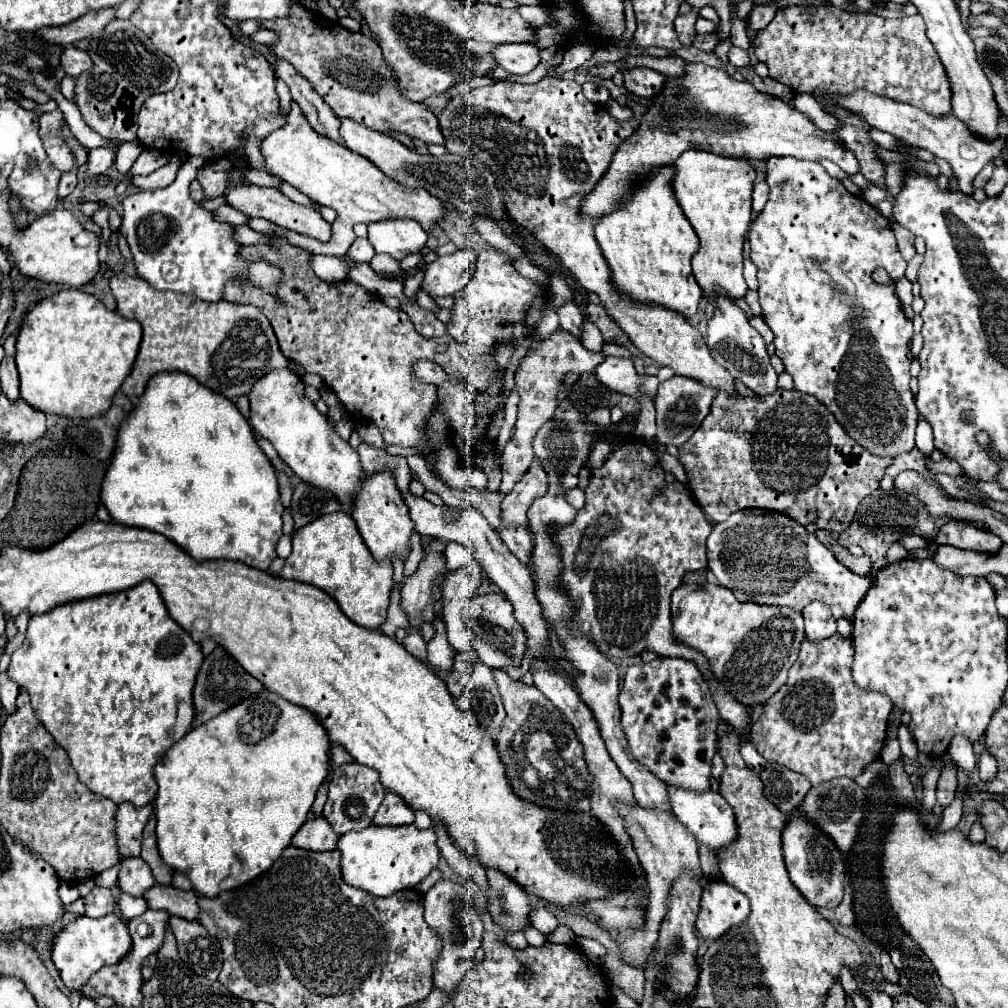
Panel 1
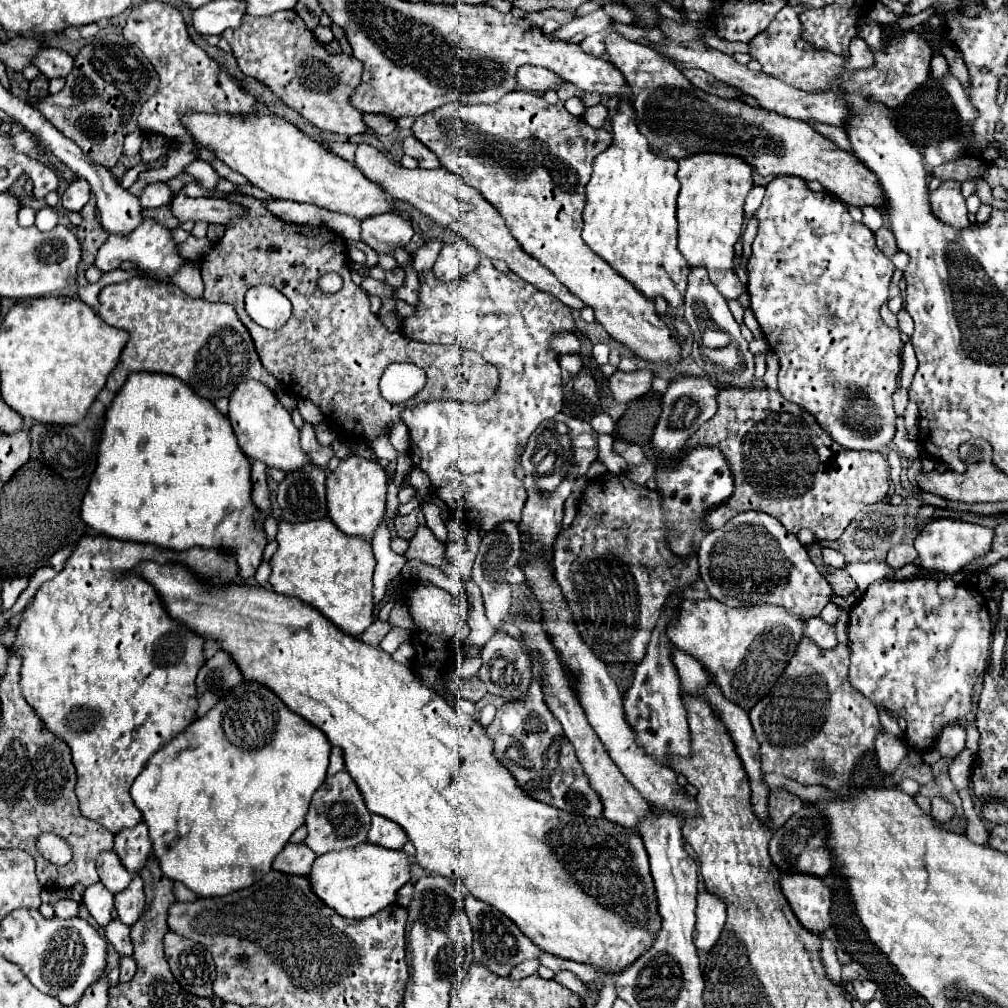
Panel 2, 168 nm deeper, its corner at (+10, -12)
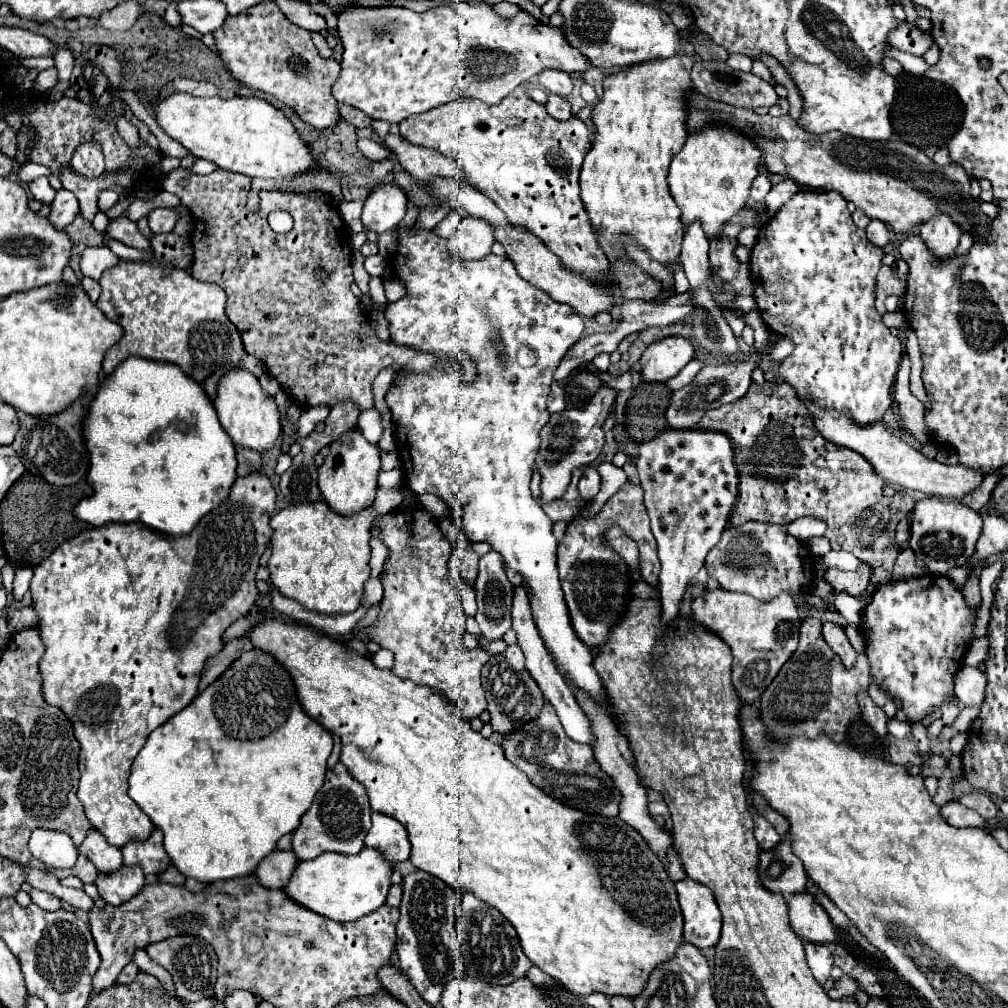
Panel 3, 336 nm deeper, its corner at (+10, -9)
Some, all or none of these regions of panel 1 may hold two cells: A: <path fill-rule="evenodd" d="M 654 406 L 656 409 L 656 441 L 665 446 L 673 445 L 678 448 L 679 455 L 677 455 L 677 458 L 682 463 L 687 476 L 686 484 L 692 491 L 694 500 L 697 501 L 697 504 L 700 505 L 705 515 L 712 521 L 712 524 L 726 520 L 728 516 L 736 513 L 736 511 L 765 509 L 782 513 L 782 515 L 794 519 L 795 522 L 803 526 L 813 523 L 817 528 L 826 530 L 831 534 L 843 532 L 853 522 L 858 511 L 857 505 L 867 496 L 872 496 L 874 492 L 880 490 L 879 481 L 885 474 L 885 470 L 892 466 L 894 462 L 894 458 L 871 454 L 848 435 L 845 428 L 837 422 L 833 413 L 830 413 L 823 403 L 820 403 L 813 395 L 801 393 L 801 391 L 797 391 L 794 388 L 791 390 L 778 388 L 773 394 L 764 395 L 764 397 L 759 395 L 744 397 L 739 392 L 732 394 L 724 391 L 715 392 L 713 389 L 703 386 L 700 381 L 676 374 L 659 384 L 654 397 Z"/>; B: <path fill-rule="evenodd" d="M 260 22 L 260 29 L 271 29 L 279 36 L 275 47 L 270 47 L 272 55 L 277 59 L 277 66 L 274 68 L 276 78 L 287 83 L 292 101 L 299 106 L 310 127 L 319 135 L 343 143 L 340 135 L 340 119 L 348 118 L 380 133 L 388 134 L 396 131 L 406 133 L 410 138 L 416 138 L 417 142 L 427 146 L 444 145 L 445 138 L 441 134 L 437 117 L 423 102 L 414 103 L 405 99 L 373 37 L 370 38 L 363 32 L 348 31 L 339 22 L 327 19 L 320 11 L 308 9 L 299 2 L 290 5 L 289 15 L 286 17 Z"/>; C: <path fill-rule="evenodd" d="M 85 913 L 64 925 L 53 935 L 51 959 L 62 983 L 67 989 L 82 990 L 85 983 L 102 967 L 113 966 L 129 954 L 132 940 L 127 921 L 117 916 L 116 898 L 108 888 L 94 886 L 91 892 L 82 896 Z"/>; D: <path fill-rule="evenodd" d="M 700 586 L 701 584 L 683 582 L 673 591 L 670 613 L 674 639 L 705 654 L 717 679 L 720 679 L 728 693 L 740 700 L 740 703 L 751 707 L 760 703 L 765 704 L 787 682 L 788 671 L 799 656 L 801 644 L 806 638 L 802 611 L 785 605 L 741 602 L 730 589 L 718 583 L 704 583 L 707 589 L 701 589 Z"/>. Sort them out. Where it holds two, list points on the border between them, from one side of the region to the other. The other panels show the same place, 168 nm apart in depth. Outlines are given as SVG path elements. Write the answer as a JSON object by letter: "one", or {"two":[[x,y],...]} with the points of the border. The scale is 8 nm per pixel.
{"A":{"two":[[717,392],[711,401],[709,412],[690,437],[677,447]]},"B":{"two":[[277,60],[285,60],[300,74],[339,119]]},"C":{"two":[[115,913],[109,912],[96,917],[84,915]]},"D":"one"}

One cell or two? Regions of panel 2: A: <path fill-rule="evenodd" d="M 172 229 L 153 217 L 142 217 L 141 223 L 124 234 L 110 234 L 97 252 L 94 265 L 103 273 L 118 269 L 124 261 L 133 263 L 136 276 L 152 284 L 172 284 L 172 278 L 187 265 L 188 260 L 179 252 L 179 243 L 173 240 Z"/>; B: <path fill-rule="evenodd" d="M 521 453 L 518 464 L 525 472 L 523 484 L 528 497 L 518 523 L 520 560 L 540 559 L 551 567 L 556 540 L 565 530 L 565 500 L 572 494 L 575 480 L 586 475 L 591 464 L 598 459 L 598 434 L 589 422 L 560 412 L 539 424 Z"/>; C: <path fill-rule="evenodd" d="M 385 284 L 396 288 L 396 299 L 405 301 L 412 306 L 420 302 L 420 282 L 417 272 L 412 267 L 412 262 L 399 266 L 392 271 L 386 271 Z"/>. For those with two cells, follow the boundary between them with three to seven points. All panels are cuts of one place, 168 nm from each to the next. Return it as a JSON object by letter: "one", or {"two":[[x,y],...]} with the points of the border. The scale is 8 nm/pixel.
{"A":"one","B":"one","C":{"two":[[404,266],[405,276],[401,284],[396,288]]}}

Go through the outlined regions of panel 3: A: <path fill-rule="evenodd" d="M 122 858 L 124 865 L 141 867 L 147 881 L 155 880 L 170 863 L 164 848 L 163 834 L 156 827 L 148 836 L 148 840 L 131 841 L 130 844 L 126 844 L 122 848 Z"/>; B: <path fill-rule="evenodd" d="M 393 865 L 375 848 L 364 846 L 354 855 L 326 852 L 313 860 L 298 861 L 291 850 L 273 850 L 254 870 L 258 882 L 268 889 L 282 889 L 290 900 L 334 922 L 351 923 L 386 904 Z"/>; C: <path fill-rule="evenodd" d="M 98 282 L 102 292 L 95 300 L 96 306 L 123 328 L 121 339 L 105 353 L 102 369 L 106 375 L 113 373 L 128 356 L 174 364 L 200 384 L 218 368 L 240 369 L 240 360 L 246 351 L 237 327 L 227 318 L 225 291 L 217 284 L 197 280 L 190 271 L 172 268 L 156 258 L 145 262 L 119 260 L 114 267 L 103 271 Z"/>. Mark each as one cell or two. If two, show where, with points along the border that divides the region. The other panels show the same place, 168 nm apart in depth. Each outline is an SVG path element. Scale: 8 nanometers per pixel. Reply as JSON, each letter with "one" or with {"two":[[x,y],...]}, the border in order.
{"A":"one","B":{"two":[[297,860],[292,874],[281,888]]},"C":"one"}

